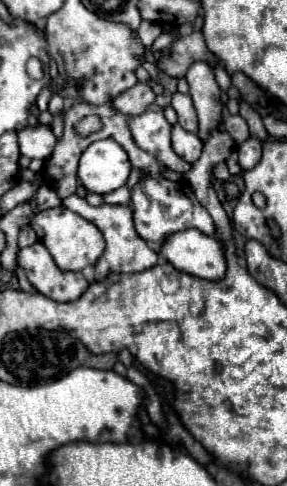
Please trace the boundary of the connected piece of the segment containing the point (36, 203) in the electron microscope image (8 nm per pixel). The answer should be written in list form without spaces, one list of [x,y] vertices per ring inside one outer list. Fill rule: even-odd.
[[[42,185],[42,187],[38,187],[38,191],[36,191],[36,195],[32,197],[30,203],[32,203],[32,211],[38,213],[38,211],[44,211],[48,207],[58,207],[62,203],[62,199],[54,191],[54,187]]]

